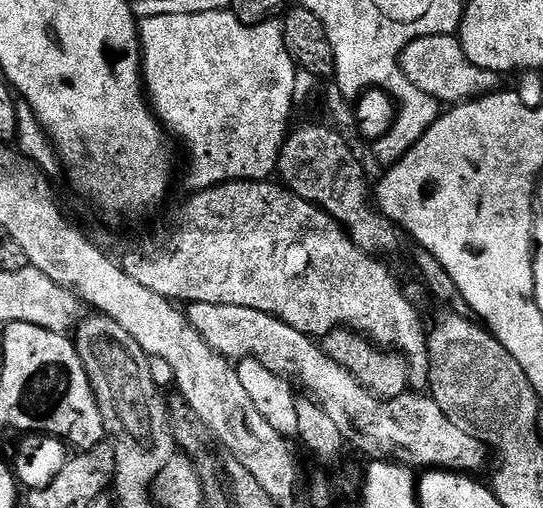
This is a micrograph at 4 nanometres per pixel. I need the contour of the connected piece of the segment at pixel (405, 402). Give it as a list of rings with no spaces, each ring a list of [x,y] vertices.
[[[213,302],[186,305],[185,315],[193,330],[197,330],[197,334],[205,343],[215,352],[226,356],[228,360],[232,362],[256,360],[278,377],[290,378],[295,382],[300,380],[312,392],[308,393],[315,403],[325,410],[325,414],[329,414],[329,419],[337,422],[337,430],[341,430],[344,441],[350,447],[352,444],[357,451],[371,456],[367,458],[372,461],[386,460],[410,466],[415,470],[446,470],[464,474],[479,474],[486,464],[488,467],[488,449],[484,448],[481,441],[469,438],[465,430],[453,426],[453,422],[445,418],[441,406],[437,406],[437,402],[432,400],[430,395],[408,390],[392,400],[379,399],[353,373],[345,370],[337,362],[333,362],[333,358],[329,358],[329,354],[325,354],[312,337],[301,334],[301,330],[293,330],[293,326],[281,322],[277,317],[265,314],[261,310],[249,310],[245,306],[225,306]]]

